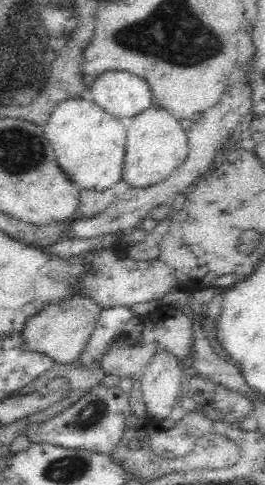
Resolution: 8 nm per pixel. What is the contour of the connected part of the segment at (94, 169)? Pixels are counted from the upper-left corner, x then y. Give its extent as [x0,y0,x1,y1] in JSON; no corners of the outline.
[44,98,126,191]

